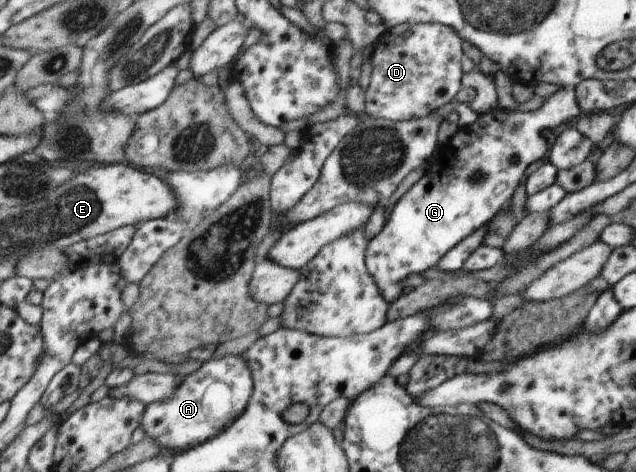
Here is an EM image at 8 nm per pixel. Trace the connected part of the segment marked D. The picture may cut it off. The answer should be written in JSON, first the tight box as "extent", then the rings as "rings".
{"extent":[364,22,461,122],"rings":[[[426,22],[386,29],[371,49],[371,80],[364,92],[364,114],[391,122],[428,116],[460,92],[461,55],[461,41],[451,27]]]}

